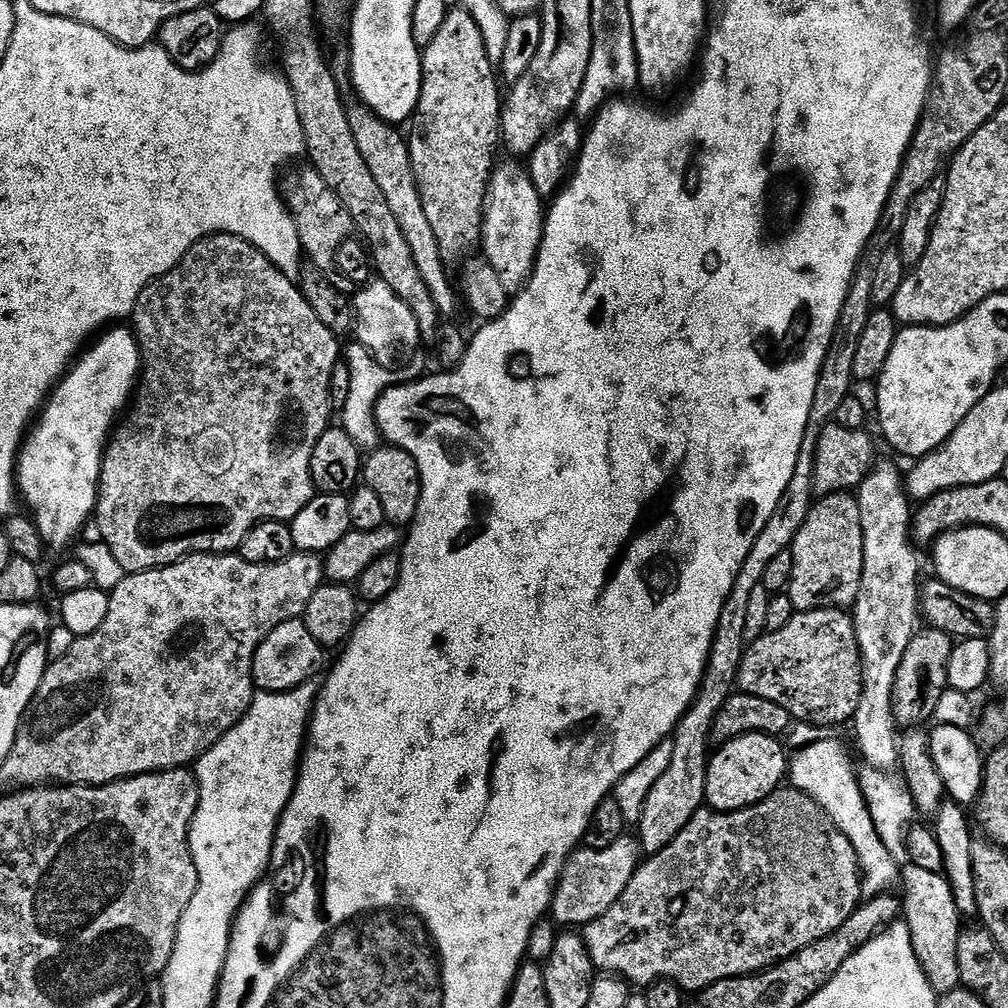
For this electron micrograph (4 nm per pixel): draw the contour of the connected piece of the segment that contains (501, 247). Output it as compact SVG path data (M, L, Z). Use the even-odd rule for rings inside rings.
M512 160L505 164L497 163L488 182L488 196L484 199L482 256L490 262L490 266L494 266L498 278L502 278L502 286L519 290L532 277L536 265L536 255L544 233L546 204L528 175L527 167Z

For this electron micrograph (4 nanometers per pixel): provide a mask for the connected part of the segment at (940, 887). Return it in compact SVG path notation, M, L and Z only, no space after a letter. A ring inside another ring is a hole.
M907 863L901 869L901 881L908 890L902 900L902 914L916 957L927 974L928 981L937 992L944 995L957 991L960 983L958 968L958 938L962 931L962 916L958 913L951 884L941 873L930 871L925 865Z

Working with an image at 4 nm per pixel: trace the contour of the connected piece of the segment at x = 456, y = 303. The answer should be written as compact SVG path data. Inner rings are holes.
M363 106L348 108L348 121L350 130L354 130L354 142L358 142L358 150L362 150L362 158L366 158L366 166L370 166L370 174L374 174L374 182L378 182L383 196L386 197L386 206L398 218L398 226L402 226L402 234L406 234L406 242L410 245L410 254L414 254L414 263L418 266L418 274L422 274L422 282L426 282L426 290L430 290L430 298L434 298L434 306L438 306L441 317L456 318L462 312L462 300L454 287L454 280L448 277L446 261L442 250L438 246L438 238L434 238L434 229L430 227L430 221L426 219L426 210L422 210L422 198L418 194L418 186L414 178L414 166L410 162L408 153L408 141L403 135L399 136L397 129L384 120L379 120L372 112Z

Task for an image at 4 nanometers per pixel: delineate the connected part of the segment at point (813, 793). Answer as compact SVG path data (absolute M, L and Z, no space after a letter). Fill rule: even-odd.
M821 738L797 749L789 761L788 778L791 785L818 802L836 826L840 824L868 824L871 818L865 802L858 772L845 748L834 740Z

